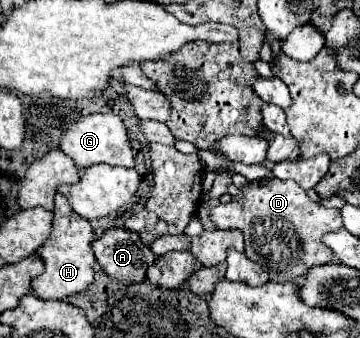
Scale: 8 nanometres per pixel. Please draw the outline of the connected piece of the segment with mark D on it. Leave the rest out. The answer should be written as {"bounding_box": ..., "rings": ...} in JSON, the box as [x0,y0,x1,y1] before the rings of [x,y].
{"bounding_box":[210,177,342,283],"rings":[[[270,177],[266,183],[246,185],[232,203],[220,203],[210,211],[218,229],[240,229],[246,239],[246,255],[256,261],[272,281],[302,283],[308,269],[316,265],[336,263],[332,249],[322,241],[328,233],[342,229],[340,209],[328,209],[314,203],[296,181],[282,181]]]}

